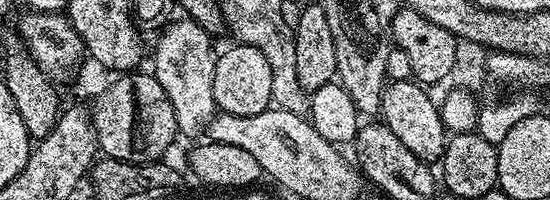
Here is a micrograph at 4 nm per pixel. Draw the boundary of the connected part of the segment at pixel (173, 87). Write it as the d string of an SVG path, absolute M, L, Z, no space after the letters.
M180 17L180 22L175 22L159 38L159 43L155 46L155 67L153 73L155 79L165 88L165 96L173 104L175 119L179 125L178 133L195 134L206 131L208 122L215 117L217 107L213 100L213 72L215 71L216 51L211 51L212 35L208 34L197 23L190 18Z

